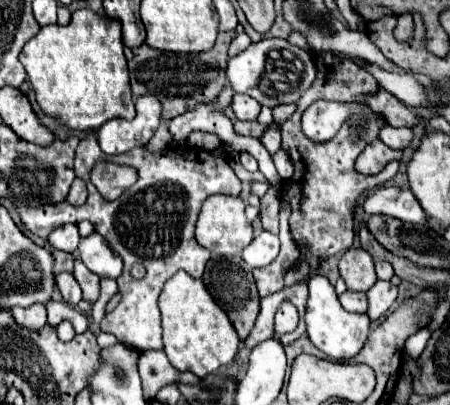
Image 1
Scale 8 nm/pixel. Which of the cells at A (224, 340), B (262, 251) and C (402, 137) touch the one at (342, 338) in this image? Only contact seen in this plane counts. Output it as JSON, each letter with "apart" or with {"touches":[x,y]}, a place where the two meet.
{"A":"apart","B":"apart","C":"apart"}

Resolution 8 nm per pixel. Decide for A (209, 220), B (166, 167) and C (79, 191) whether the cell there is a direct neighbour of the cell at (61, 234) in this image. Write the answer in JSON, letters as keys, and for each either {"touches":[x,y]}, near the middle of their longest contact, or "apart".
{"A":"apart","B":{"touches":[62,225]},"C":"apart"}

